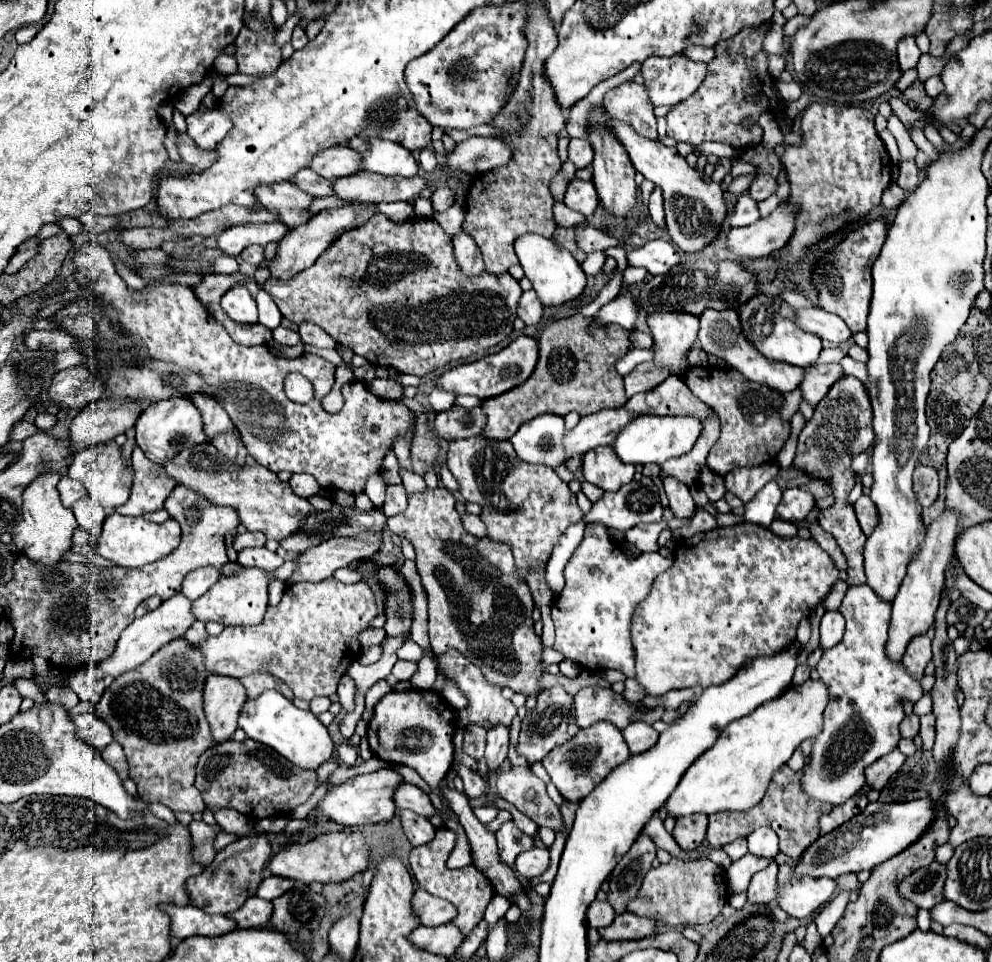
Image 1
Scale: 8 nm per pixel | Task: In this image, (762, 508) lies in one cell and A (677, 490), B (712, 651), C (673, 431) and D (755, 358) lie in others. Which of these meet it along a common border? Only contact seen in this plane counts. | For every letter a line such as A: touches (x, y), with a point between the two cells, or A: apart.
A: apart
B: touches (757, 524)
C: apart
D: apart

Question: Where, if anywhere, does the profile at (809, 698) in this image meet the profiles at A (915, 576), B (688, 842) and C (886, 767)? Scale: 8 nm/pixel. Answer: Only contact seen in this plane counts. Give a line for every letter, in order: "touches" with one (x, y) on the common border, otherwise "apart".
A: apart
B: touches (692, 814)
C: apart

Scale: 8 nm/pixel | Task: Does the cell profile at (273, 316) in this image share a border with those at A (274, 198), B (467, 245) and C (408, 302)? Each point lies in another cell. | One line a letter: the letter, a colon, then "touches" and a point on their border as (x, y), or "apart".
A: apart
B: apart
C: touches (273, 302)

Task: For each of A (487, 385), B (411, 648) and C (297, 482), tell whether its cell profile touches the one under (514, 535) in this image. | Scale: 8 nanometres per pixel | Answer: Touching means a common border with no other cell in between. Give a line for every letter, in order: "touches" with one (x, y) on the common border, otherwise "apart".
A: apart
B: apart
C: apart

